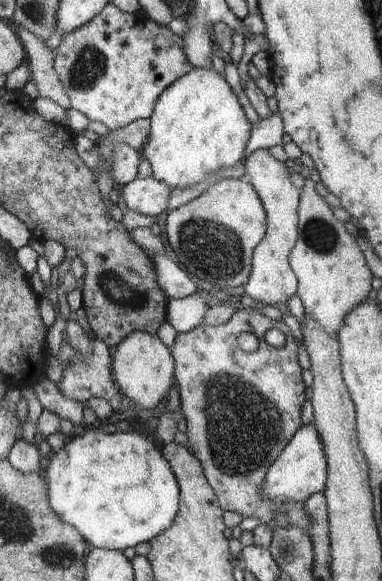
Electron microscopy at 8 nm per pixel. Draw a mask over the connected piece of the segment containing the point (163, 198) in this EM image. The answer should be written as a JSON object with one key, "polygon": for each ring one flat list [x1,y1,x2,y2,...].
{"polygon":[[152,174,145,178,137,176,120,188,120,195,125,198,129,209,145,216,156,217,167,211,172,190,173,188,163,184,163,180,155,180]]}

